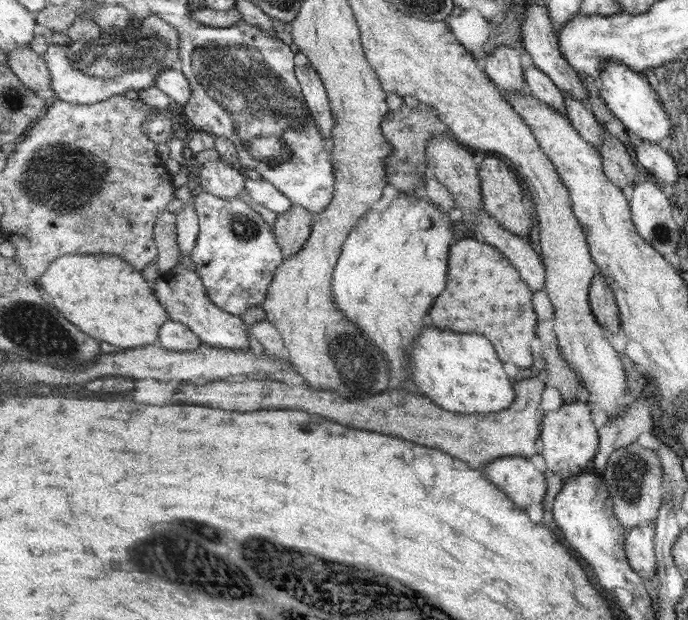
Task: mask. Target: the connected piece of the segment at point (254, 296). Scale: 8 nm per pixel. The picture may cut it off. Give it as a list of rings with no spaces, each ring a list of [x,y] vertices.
[[[203,189],[194,197],[200,233],[197,246],[190,252],[211,300],[219,308],[239,315],[262,306],[267,300],[275,271],[286,260],[283,249],[269,224],[247,202],[219,198]]]

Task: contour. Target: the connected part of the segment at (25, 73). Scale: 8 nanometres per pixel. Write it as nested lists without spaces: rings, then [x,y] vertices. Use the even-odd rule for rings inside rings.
[[[29,46],[5,52],[6,63],[12,71],[36,93],[52,90],[52,74],[43,55]]]

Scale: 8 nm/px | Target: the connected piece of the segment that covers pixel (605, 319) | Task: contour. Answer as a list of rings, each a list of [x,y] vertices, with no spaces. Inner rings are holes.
[[[603,273],[594,278],[590,288],[590,303],[594,315],[609,332],[615,334],[622,329],[620,308],[610,283]]]

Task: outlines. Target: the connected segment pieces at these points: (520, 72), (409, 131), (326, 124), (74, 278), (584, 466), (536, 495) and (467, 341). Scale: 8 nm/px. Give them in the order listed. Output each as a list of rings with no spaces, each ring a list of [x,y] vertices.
[[[499,45],[482,63],[486,73],[496,83],[499,90],[525,93],[528,90],[524,82],[526,67],[521,64],[521,50],[507,45]]]
[[[402,104],[400,110],[386,115],[382,125],[383,136],[391,143],[392,153],[386,158],[386,172],[389,184],[392,184],[401,193],[418,195],[418,190],[423,186],[423,178],[429,177],[429,160],[426,148],[431,138],[450,134],[450,127],[435,112],[424,105],[411,108]]]
[[[301,51],[296,53],[297,75],[302,86],[304,98],[311,112],[311,116],[319,126],[319,132],[327,143],[328,149],[333,146],[333,130],[335,130],[335,118],[331,111],[330,99],[319,73],[312,67],[310,58]]]
[[[68,254],[59,257],[38,282],[65,318],[89,336],[115,344],[119,349],[158,343],[162,326],[171,319],[143,272],[114,254]]]
[[[585,401],[564,402],[558,409],[549,411],[543,417],[540,438],[547,468],[563,481],[593,467],[595,455],[599,452],[599,431],[593,422],[593,412]]]
[[[506,456],[488,462],[482,471],[511,498],[519,508],[545,500],[547,486],[543,472],[527,457]]]
[[[427,326],[408,352],[408,370],[416,391],[445,410],[487,414],[507,410],[516,397],[515,381],[503,370],[493,344],[479,334],[457,334]]]

